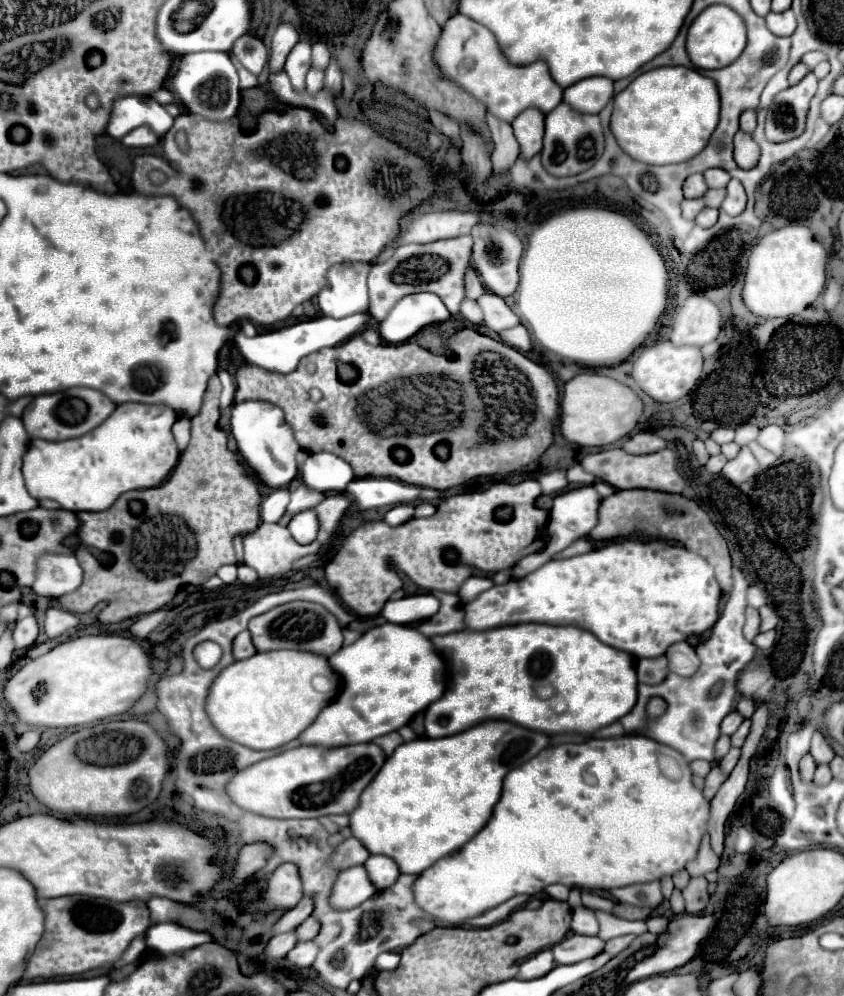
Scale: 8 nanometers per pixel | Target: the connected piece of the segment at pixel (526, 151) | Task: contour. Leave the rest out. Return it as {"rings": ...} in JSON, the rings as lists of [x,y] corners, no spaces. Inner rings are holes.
{"rings":[[[530,107],[528,111],[522,111],[512,121],[514,135],[520,143],[520,155],[524,159],[534,157],[542,151],[542,137],[544,137],[544,113],[540,109]]]}

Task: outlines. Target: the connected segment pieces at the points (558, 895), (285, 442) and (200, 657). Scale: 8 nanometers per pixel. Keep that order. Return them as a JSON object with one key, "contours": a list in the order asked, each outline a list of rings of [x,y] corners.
{"contours":[[[[550,885],[550,887],[544,889],[544,893],[546,893],[548,897],[552,897],[552,899],[556,899],[556,901],[566,901],[570,889],[568,889],[568,887],[562,887],[562,885]]],[[[244,401],[232,407],[232,435],[236,437],[242,459],[270,487],[290,485],[296,477],[296,453],[300,451],[292,427],[284,419],[284,411],[266,401]]],[[[200,643],[194,649],[194,657],[200,667],[214,667],[222,659],[222,647],[218,643]]]]}

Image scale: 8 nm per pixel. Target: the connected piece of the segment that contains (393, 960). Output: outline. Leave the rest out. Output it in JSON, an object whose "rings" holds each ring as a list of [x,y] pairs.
{"rings":[[[388,953],[388,955],[380,955],[380,959],[376,959],[376,971],[392,971],[396,969],[400,963],[400,955],[398,953]]]}

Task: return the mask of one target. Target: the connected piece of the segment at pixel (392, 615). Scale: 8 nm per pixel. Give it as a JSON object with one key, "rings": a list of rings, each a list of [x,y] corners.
{"rings":[[[432,593],[410,595],[398,601],[388,601],[380,611],[380,617],[390,623],[420,623],[436,615],[440,609],[440,599]]]}

